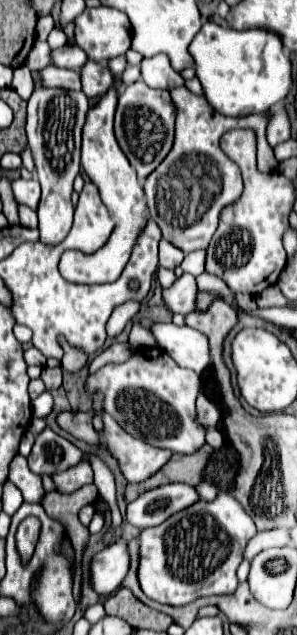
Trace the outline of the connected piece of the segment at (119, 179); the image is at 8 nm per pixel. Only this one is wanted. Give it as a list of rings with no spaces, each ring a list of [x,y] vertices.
[[[112,86],[106,94],[100,96],[96,106],[88,110],[82,128],[82,168],[90,176],[90,180],[98,186],[102,202],[106,204],[106,208],[112,212],[116,220],[116,228],[108,238],[108,242],[94,254],[84,254],[84,252],[80,254],[78,250],[66,250],[62,254],[58,270],[64,276],[64,280],[74,284],[103,284],[117,280],[130,258],[138,230],[142,230],[142,226],[148,220],[146,200],[144,200],[142,186],[136,178],[136,170],[130,166],[128,158],[122,154],[114,138],[112,122],[114,122],[116,102],[118,102],[118,90],[116,86]]]

